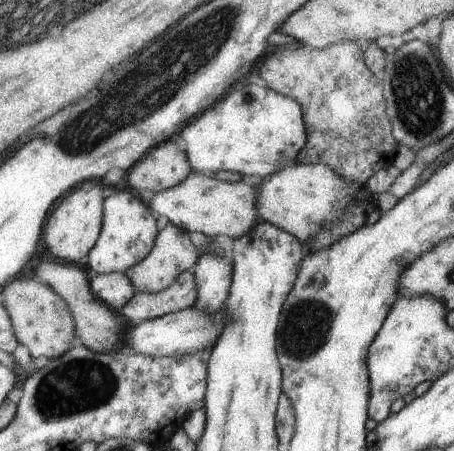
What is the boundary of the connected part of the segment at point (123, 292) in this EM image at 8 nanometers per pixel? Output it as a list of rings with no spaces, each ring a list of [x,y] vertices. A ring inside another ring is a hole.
[[[101,273],[90,281],[97,300],[118,313],[137,292],[125,273]]]

